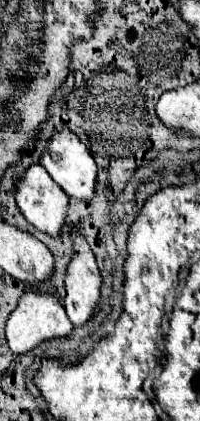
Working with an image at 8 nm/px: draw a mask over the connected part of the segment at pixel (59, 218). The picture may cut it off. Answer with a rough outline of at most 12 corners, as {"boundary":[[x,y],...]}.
{"boundary":[[42,165],[18,183],[16,203],[46,235],[60,239],[66,193]]}

